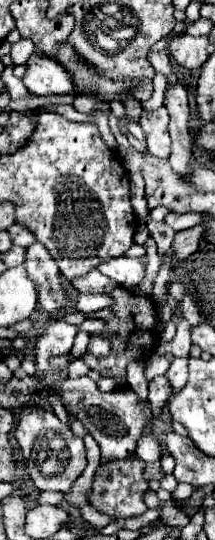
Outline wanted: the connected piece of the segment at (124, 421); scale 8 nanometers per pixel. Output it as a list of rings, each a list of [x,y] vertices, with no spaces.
[[[82,376],[76,380],[70,380],[70,378],[56,380],[50,388],[58,390],[66,410],[72,412],[94,436],[94,440],[102,448],[102,462],[126,460],[134,454],[136,442],[140,440],[142,430],[144,430],[144,420],[152,418],[152,414],[150,414],[148,404],[144,406],[138,402],[132,388],[120,388],[120,390],[104,394],[96,388],[96,384],[88,376]]]

